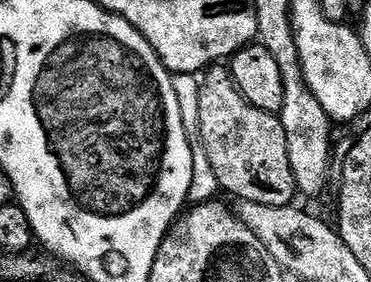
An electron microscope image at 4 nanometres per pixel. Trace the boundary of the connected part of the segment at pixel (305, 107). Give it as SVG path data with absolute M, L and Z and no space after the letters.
M303 76L300 79L300 103L288 103L288 96L296 99L296 91L284 91L283 109L280 112L281 123L287 131L288 152L292 176L295 178L297 190L302 194L314 197L320 194L328 185L330 169L332 167L332 130L331 119L322 105L314 97L312 90Z

